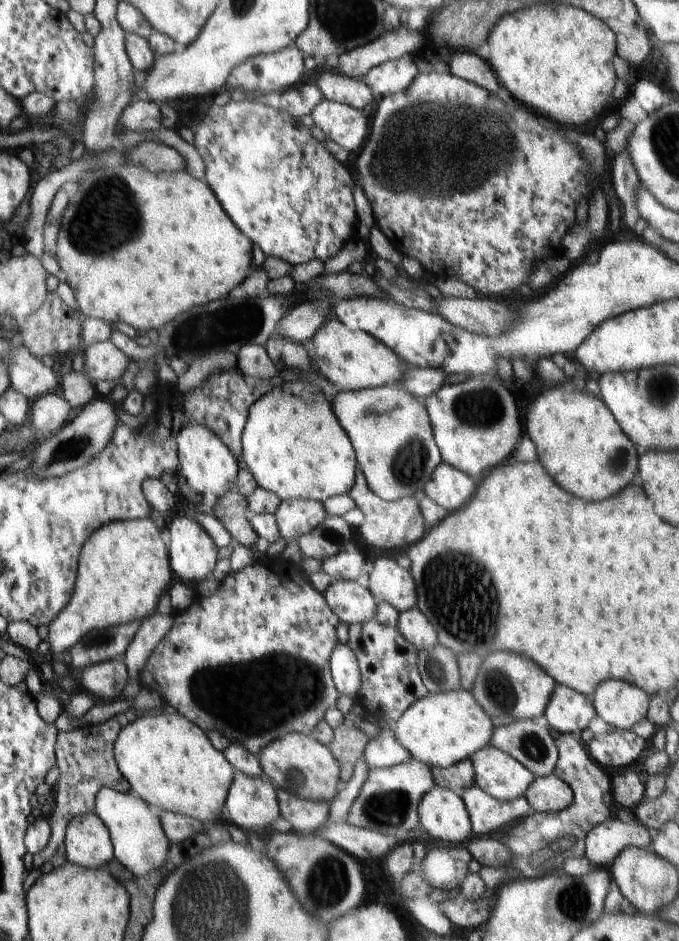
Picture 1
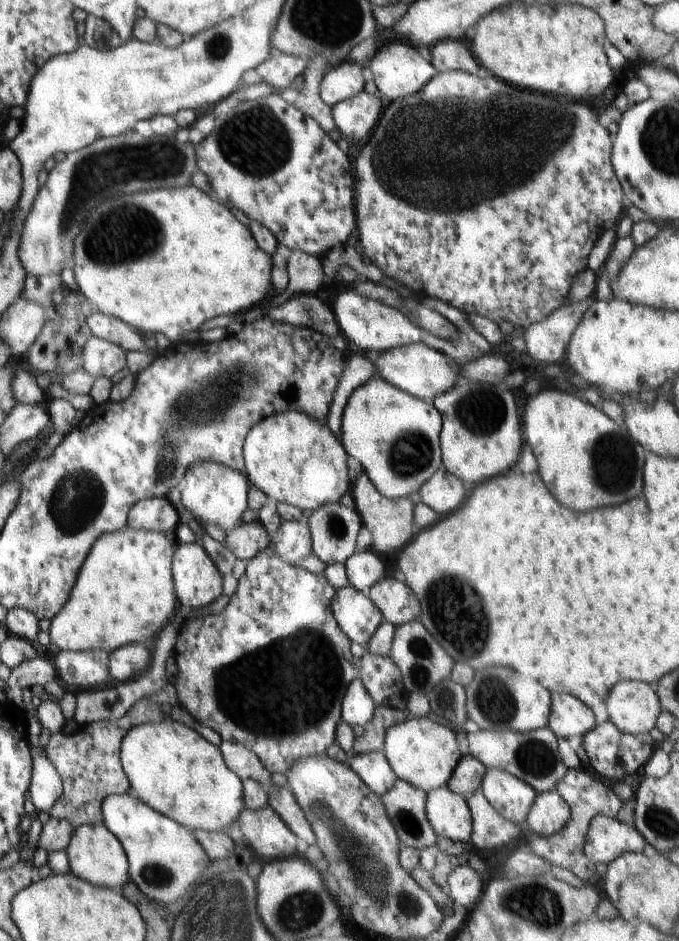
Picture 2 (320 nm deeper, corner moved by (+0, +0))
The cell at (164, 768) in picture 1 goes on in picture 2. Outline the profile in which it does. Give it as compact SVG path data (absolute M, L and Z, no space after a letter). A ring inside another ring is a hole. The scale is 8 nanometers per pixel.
M166 715L161 722L145 723L134 726L122 740L122 768L129 778L131 793L149 808L158 808L162 816L170 816L170 820L178 820L178 824L186 824L186 828L194 830L225 832L241 816L245 800L242 800L242 782L226 764L219 748L206 742L198 732Z

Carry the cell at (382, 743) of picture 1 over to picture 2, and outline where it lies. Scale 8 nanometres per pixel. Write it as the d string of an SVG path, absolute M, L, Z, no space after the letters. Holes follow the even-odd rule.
M370 752L362 755L352 755L348 764L350 769L377 794L379 798L387 795L390 788L397 783L397 774L390 765L384 752Z

